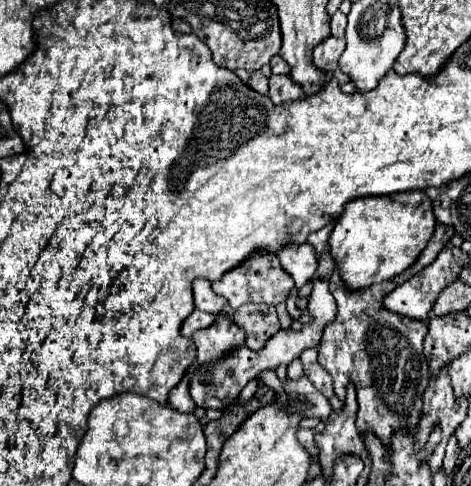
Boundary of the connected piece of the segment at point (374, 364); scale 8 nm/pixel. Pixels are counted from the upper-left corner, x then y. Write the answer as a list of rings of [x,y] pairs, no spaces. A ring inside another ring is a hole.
[[[338,272],[332,274],[332,296],[338,304],[336,320],[324,328],[324,336],[318,348],[318,362],[334,380],[334,392],[342,400],[346,384],[354,382],[358,392],[358,418],[356,426],[364,434],[366,430],[376,434],[384,448],[390,448],[390,440],[400,432],[402,424],[408,430],[416,430],[422,416],[422,394],[430,382],[428,362],[422,352],[428,324],[410,320],[400,314],[384,310],[382,298],[394,288],[394,280],[368,286],[364,290],[346,290]]]

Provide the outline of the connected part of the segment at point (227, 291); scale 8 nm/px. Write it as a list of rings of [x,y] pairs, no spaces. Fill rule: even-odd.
[[[254,254],[254,258],[248,258],[248,262],[236,266],[236,270],[230,270],[226,272],[218,282],[212,284],[212,290],[220,296],[224,296],[232,310],[240,308],[242,304],[248,304],[248,302],[254,302],[254,304],[278,304],[278,302],[284,302],[292,290],[294,282],[292,278],[288,278],[288,274],[282,270],[280,262],[276,256],[268,256],[268,254]]]

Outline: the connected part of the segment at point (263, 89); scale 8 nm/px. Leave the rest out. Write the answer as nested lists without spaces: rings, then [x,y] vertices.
[[[234,70],[236,74],[238,74],[238,78],[246,84],[246,86],[250,86],[252,90],[256,90],[256,92],[260,92],[260,94],[266,94],[269,90],[269,81],[260,70],[256,70],[256,72],[250,72],[250,70]]]

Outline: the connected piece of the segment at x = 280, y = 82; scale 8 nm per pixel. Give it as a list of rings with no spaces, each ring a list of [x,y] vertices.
[[[276,74],[270,76],[268,98],[274,104],[284,104],[284,102],[290,102],[290,100],[300,100],[304,96],[306,96],[304,88],[300,84],[296,84],[290,76],[276,76]]]

